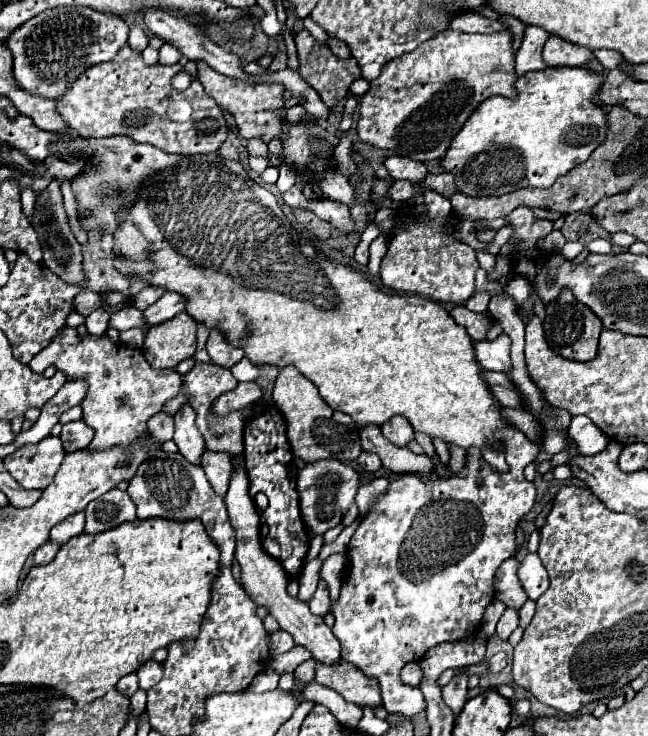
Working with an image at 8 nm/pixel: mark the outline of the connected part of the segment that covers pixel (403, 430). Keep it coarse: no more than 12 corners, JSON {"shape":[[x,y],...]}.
{"shape":[[392,416],[380,428],[396,446],[406,446],[414,430],[404,416]]}

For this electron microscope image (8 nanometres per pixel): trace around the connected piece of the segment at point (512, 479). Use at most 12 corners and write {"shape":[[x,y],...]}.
{"shape":[[540,448],[508,472],[400,476],[348,544],[342,658],[384,708],[426,708],[400,668],[478,632],[534,506]]}

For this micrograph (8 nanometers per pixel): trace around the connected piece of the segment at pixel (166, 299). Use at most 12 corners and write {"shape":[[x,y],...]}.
{"shape":[[164,292],[142,312],[146,326],[162,324],[184,310],[182,296]]}

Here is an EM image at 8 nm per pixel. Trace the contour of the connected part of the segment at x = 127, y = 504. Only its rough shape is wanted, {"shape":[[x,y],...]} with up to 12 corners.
{"shape":[[118,488],[86,508],[86,532],[100,534],[136,518]]}

